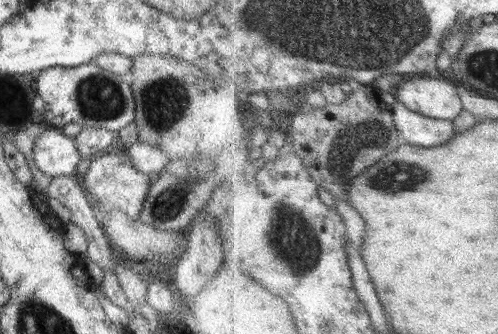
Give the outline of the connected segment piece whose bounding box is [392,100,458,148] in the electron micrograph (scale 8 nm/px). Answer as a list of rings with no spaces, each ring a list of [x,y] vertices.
[[[398,100],[392,109],[395,122],[401,130],[403,138],[410,144],[421,147],[437,147],[454,139],[456,126],[450,120],[432,118],[409,109],[404,102]]]

